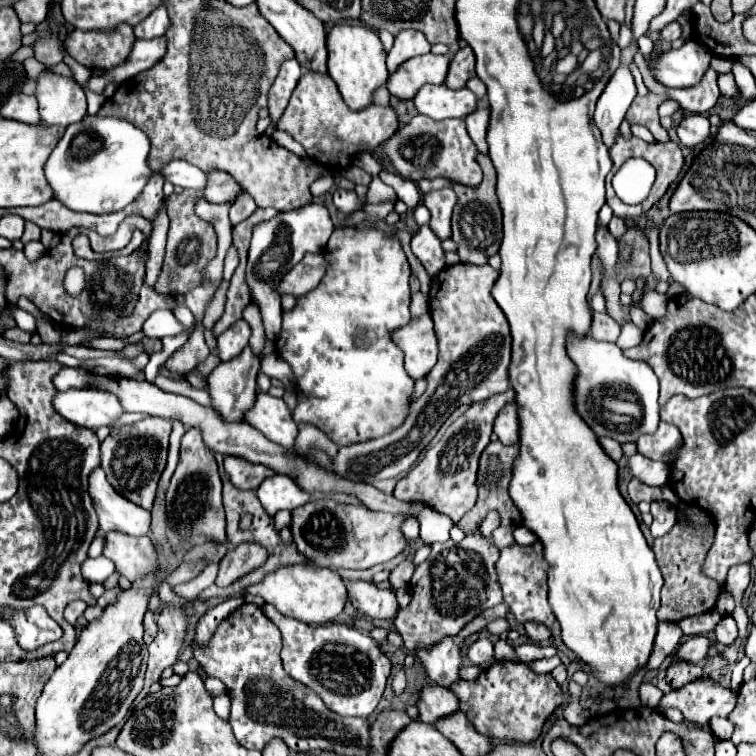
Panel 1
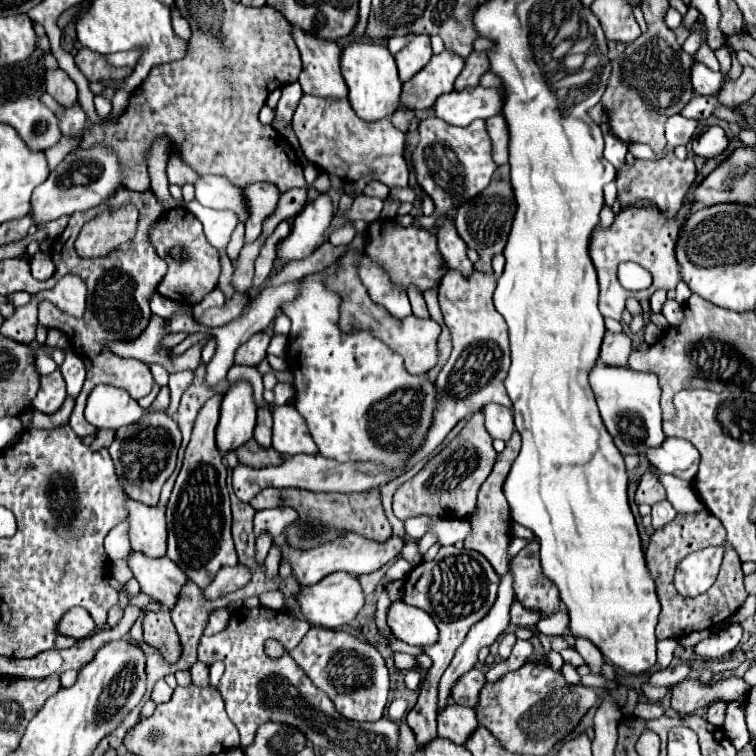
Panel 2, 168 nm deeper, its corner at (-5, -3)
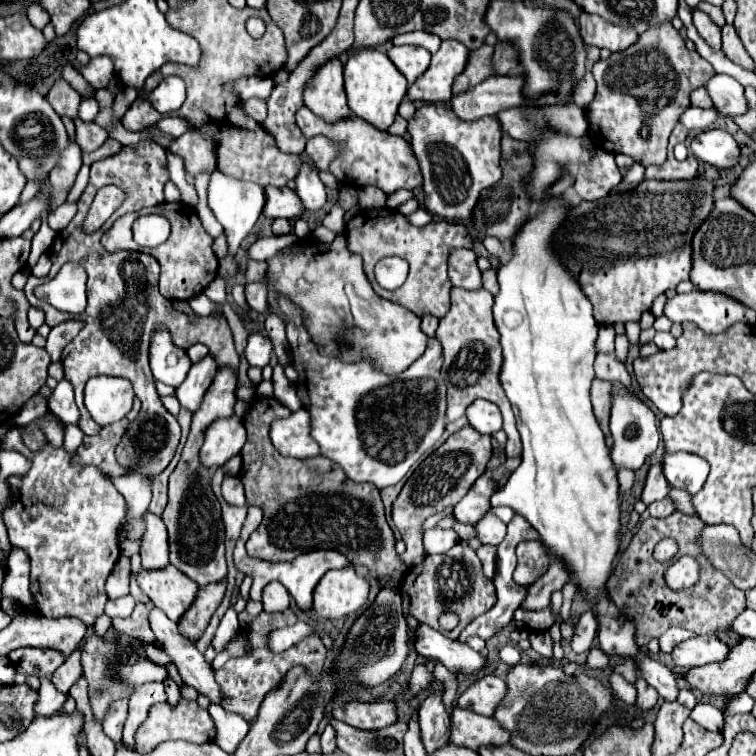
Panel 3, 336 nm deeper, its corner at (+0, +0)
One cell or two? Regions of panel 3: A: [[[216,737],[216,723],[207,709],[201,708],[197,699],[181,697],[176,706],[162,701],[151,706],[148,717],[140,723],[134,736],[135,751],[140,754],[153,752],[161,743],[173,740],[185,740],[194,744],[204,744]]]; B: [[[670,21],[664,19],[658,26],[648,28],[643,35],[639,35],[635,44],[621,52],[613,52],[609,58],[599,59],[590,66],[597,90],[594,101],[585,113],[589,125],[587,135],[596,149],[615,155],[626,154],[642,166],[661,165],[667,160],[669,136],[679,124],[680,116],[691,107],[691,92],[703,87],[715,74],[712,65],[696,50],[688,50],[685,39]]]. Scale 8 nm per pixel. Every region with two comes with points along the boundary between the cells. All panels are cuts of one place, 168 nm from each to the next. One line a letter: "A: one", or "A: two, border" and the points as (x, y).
A: one
B: one

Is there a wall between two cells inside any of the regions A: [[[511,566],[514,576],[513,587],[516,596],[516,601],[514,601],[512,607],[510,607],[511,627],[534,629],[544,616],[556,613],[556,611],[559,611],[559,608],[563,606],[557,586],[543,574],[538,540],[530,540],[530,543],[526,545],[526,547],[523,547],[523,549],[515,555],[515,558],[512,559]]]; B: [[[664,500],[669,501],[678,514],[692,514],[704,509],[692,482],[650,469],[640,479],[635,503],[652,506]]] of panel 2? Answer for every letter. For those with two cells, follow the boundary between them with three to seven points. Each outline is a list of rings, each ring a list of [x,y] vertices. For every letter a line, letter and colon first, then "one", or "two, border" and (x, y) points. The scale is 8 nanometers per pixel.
A: two, border (516, 600), (526, 607), (535, 608), (544, 615)
B: two, border (653, 470), (665, 490), (666, 499)

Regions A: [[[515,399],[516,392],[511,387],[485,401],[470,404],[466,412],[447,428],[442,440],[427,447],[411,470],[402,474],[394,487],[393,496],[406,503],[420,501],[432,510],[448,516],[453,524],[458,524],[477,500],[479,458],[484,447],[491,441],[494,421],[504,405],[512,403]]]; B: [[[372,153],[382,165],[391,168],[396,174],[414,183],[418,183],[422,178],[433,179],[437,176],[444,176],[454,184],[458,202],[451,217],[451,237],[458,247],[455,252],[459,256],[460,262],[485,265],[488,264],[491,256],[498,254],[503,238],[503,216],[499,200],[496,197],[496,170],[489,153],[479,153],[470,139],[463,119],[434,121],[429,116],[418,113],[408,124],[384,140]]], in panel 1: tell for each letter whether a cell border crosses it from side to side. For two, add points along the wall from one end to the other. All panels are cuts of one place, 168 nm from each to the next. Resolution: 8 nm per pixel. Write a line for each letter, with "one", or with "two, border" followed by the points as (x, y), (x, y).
A: one
B: two, border (479, 153), (475, 159), (482, 173), (480, 182), (475, 185), (459, 182), (454, 184)

